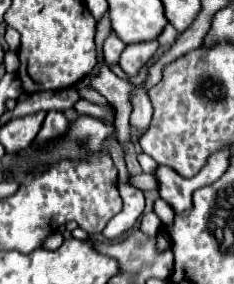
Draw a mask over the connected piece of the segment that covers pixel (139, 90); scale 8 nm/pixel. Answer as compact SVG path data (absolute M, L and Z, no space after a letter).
M160 45L158 51L154 53L154 57L142 65L142 69L132 77L132 75L126 75L122 71L120 65L114 65L112 71L120 77L120 79L126 79L130 85L132 85L132 93L130 93L130 103L132 103L132 115L130 115L130 123L136 125L138 129L146 131L146 127L150 125L150 119L152 119L152 105L150 105L150 99L146 95L146 89L144 89L144 83L148 79L148 69L170 49L170 45Z

